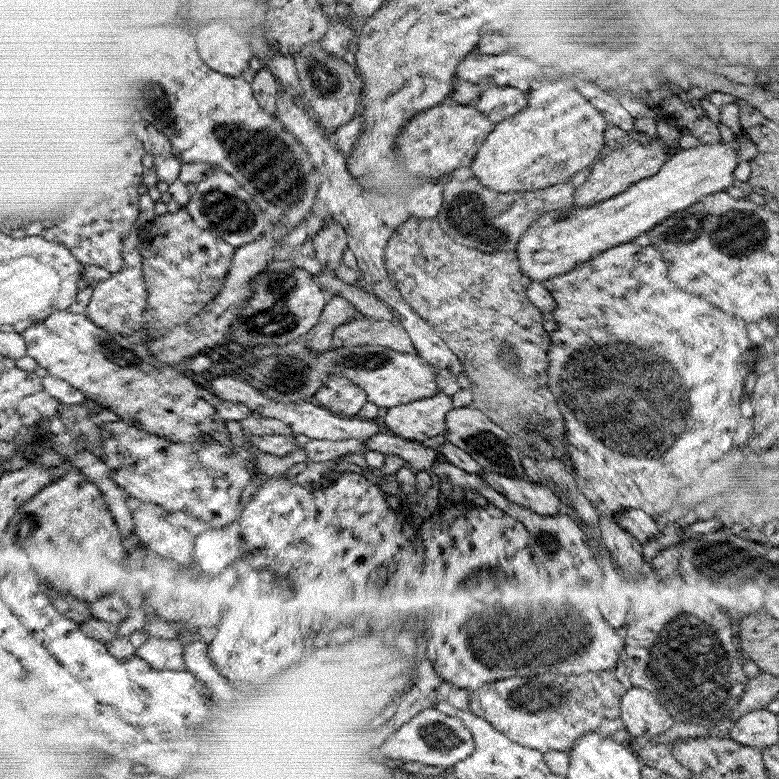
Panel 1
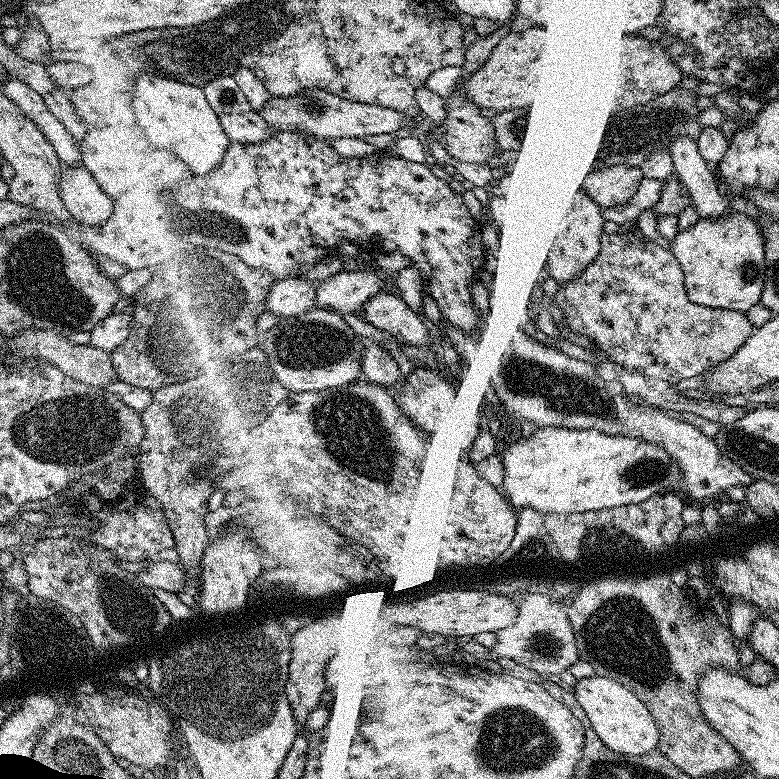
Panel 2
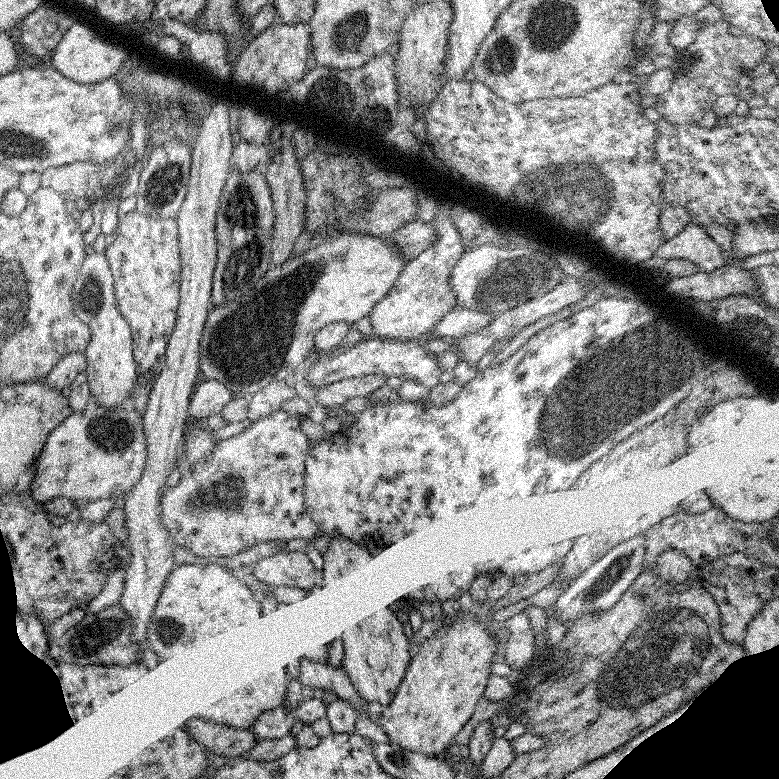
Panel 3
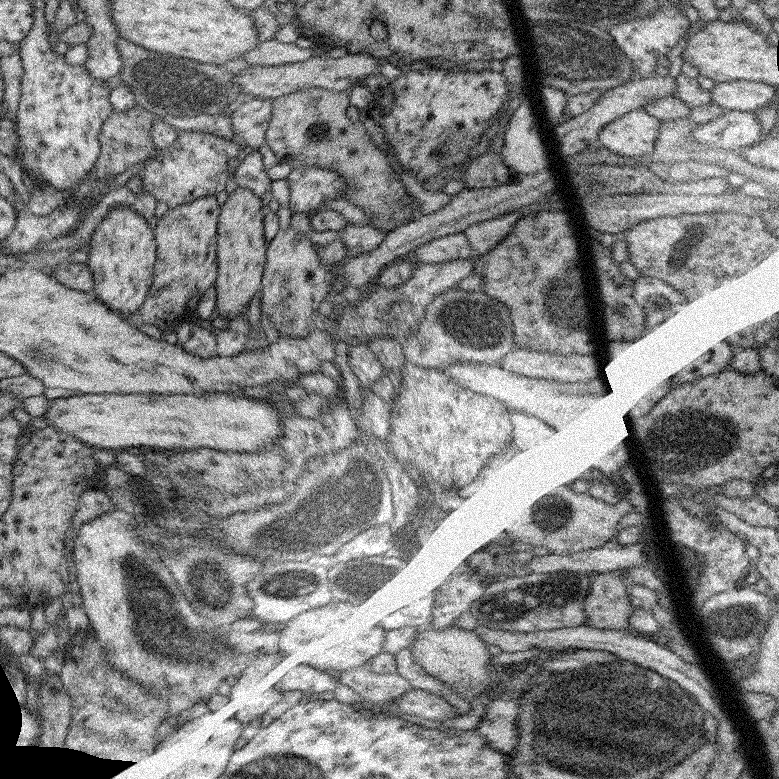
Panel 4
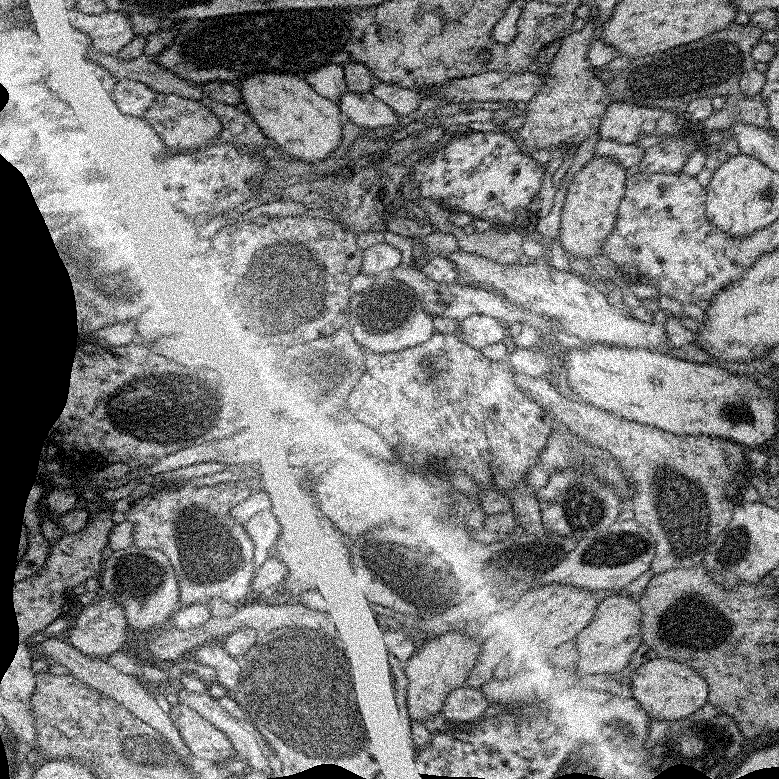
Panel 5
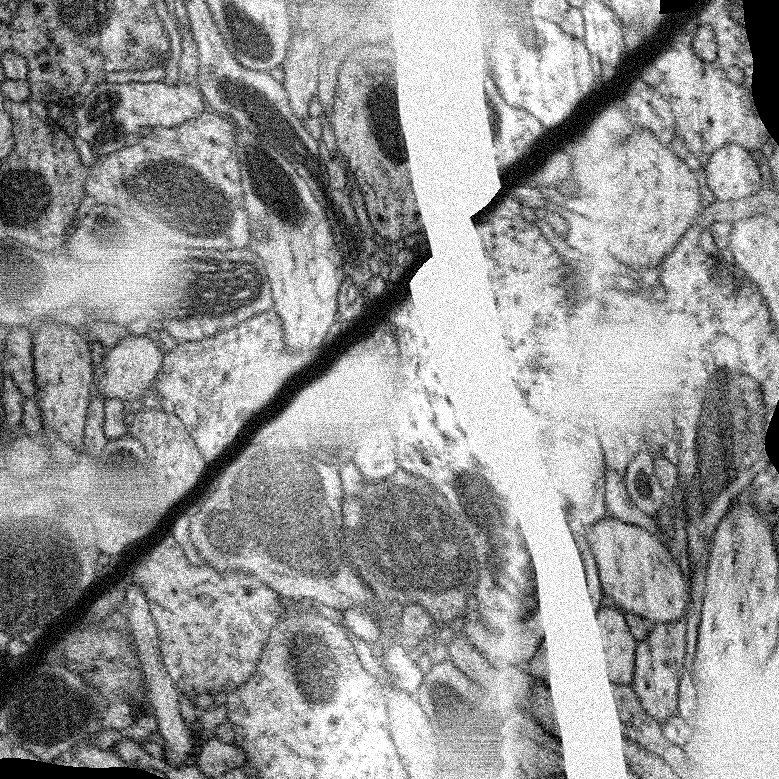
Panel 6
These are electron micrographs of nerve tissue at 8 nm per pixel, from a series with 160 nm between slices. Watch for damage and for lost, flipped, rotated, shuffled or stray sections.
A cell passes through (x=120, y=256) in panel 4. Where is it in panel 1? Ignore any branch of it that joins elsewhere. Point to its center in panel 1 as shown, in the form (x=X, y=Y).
(x=57, y=544)

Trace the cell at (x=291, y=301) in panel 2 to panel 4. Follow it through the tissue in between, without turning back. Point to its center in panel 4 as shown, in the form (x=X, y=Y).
(x=450, y=246)

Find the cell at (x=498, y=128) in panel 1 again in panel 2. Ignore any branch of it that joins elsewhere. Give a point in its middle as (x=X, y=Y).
(x=223, y=674)

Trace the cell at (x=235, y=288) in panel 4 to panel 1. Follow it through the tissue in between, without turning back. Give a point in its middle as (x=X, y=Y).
(x=255, y=642)

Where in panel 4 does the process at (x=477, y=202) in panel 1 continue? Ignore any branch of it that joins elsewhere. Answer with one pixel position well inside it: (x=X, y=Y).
(x=534, y=602)

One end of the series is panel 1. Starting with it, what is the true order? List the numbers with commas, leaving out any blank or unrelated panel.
1, 3, 6, 2, 5, 4

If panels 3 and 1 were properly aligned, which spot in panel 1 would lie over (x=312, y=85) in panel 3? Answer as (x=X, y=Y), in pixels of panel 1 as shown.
(x=460, y=185)

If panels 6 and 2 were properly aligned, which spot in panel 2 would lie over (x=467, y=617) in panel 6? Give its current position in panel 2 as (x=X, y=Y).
(x=141, y=275)

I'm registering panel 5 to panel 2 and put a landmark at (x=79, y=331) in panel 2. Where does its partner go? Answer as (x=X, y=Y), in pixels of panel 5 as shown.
(x=141, y=311)

